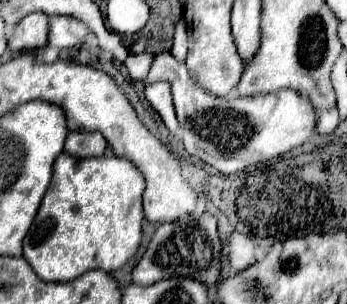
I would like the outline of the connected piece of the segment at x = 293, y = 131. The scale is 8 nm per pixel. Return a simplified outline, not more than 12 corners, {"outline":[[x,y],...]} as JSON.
{"outline":[[185,62],[171,82],[187,154],[233,174],[307,142],[317,112],[297,92],[217,98]]}

